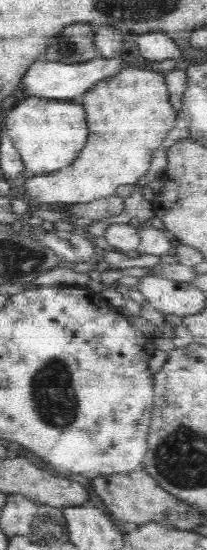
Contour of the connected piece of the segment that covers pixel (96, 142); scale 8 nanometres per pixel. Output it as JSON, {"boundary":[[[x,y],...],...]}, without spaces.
{"boundary":[[[126,66],[118,75],[98,81],[79,97],[86,110],[89,129],[87,142],[78,157],[62,170],[28,176],[17,189],[31,205],[57,208],[66,203],[90,203],[116,194],[120,185],[134,184],[146,175],[152,153],[166,139],[167,133],[181,123],[178,111],[169,101],[165,73],[141,66]]]}

